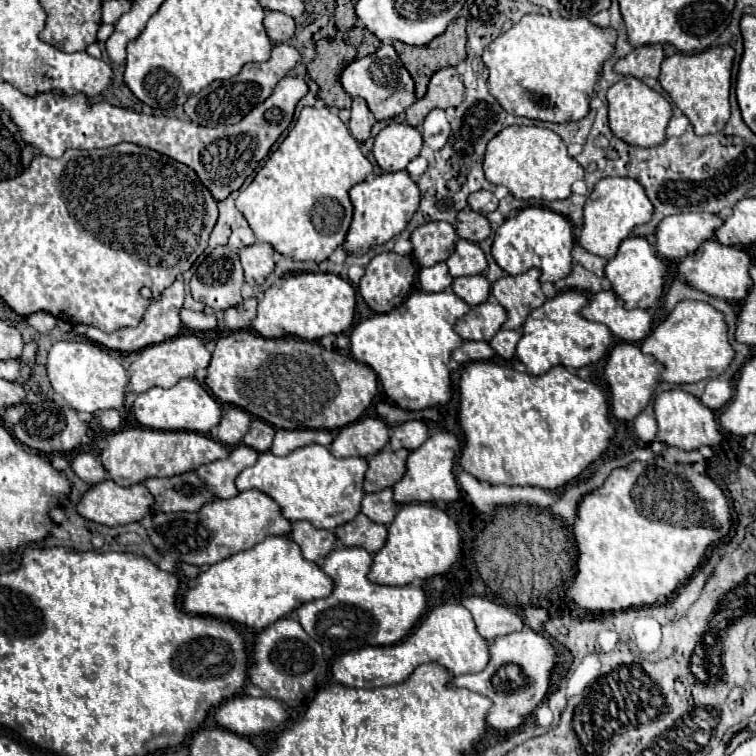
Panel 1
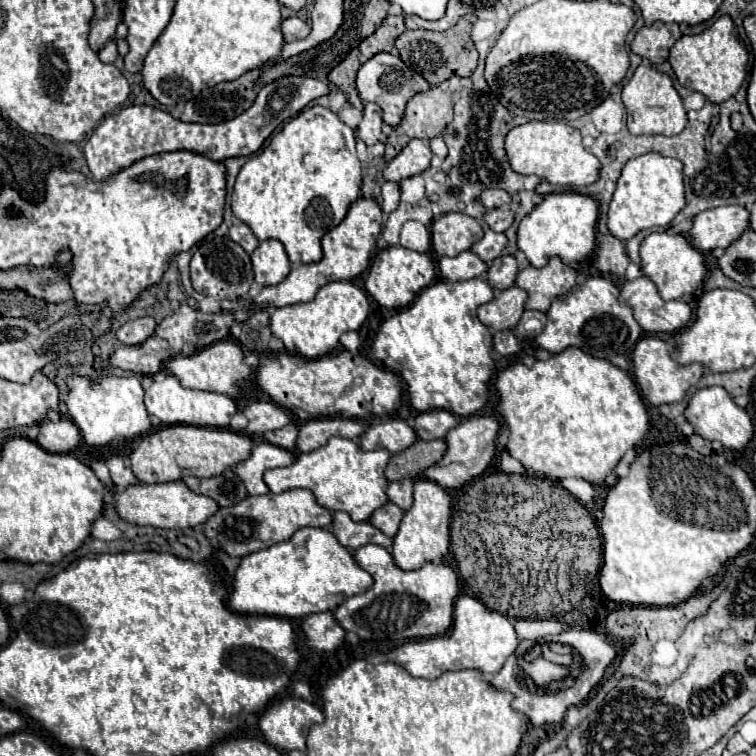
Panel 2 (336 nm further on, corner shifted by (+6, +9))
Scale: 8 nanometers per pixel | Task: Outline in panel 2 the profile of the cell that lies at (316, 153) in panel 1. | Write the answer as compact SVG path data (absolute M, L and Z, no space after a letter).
M309 105L299 115L289 119L259 155L251 157L241 167L231 197L231 209L237 219L251 227L259 241L281 241L291 263L315 263L323 257L321 237L343 221L349 205L359 197L359 189L361 161L355 151L353 129L341 123L333 111L321 105Z

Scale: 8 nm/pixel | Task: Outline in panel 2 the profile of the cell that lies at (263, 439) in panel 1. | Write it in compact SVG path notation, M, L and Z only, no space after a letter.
M285 425L283 429L277 429L277 431L267 431L263 437L265 441L277 445L277 447L283 447L283 449L295 449L295 441L297 441L297 435L299 435L299 427L297 425Z

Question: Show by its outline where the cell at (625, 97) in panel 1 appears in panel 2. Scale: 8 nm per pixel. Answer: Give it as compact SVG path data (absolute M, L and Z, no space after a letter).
M641 63L629 83L623 87L623 103L627 109L627 127L633 135L677 135L687 125L687 111L683 107L683 99L673 87L671 77L657 71L649 63Z

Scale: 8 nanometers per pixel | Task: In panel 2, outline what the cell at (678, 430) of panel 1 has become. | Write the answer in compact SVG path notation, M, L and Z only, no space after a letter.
M705 387L693 395L685 411L687 419L693 423L695 431L709 441L721 441L725 447L741 451L753 437L753 421L745 409L735 405L733 397L723 387Z

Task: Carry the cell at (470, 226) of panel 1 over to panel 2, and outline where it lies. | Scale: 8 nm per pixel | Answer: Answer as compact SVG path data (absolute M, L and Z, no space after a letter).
M499 207L499 209L491 209L485 213L485 225L499 233L507 231L511 227L513 219L515 219L515 213L509 207Z

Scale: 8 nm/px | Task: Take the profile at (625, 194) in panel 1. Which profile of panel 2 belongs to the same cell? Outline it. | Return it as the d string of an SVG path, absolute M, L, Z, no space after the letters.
M647 153L631 159L619 181L609 205L607 227L613 237L619 241L629 241L635 233L649 227L665 227L675 215L687 205L685 187L683 187L683 163L673 157L663 157L659 153Z

